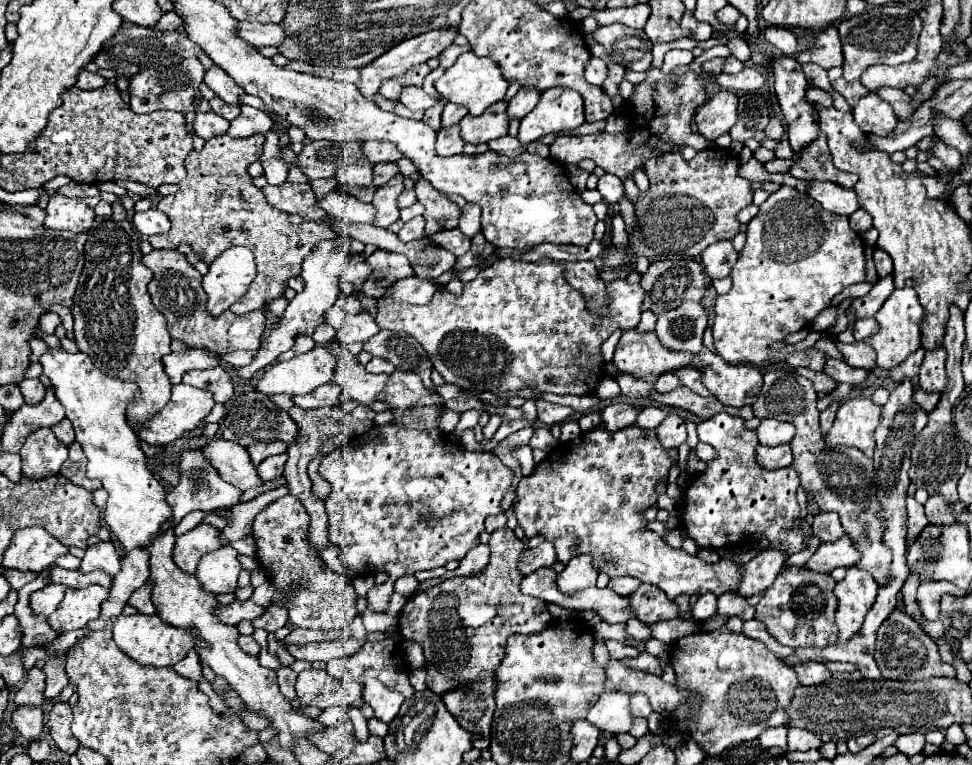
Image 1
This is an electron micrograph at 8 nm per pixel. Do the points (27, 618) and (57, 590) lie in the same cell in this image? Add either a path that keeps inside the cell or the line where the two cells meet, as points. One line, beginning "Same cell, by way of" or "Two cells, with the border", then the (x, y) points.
Two cells, with the border (45, 587), (41, 590), (36, 590), (30, 596), (30, 606), (31, 609), (34, 611), (34, 614), (47, 617)

